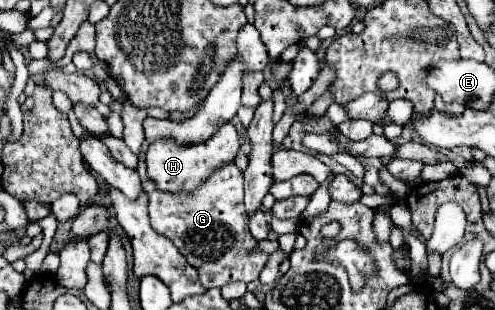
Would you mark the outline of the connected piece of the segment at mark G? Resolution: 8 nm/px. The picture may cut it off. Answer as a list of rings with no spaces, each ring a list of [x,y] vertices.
[[[223,163],[195,193],[149,193],[151,227],[173,241],[179,253],[199,273],[205,289],[231,281],[257,281],[269,255],[257,251],[259,241],[249,233],[247,211],[243,207],[243,173],[235,163]]]

